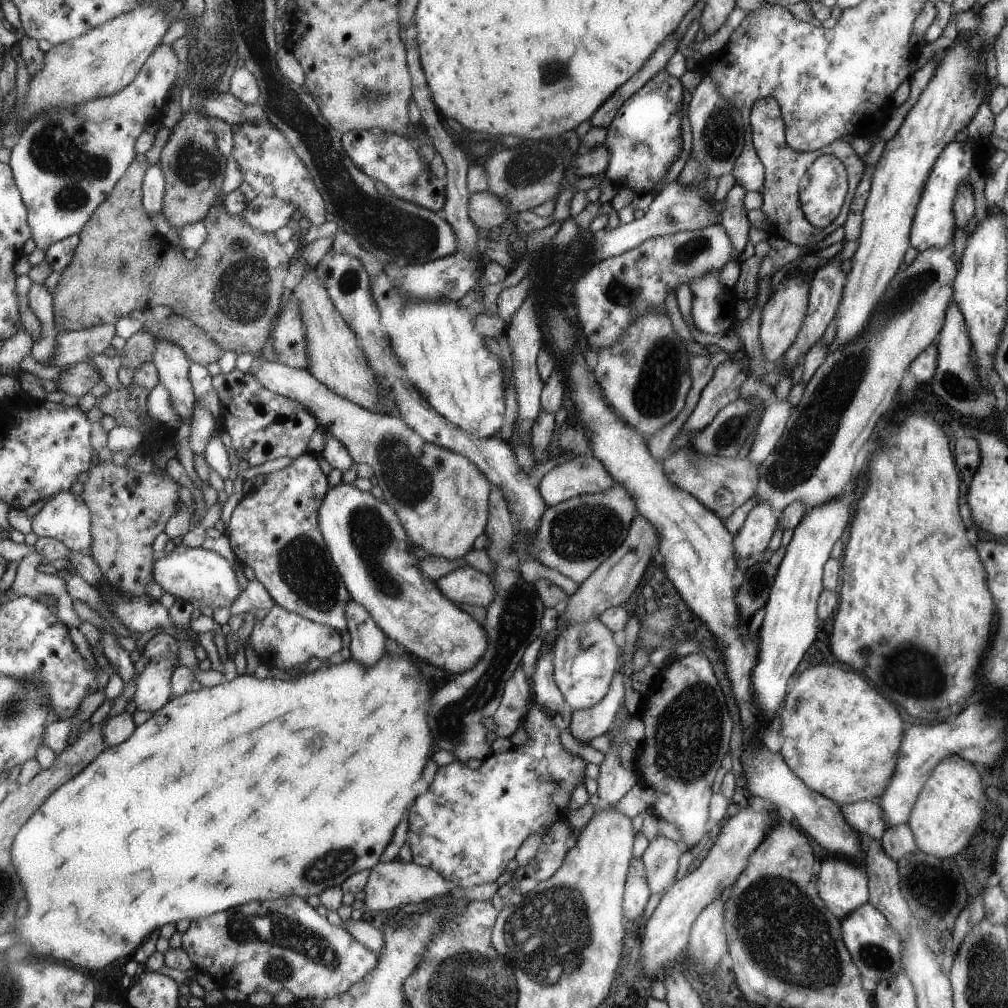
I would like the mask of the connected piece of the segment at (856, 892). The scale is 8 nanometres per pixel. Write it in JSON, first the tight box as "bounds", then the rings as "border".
{"bounds":[818,859,869,920],"border":[[[823,859],[818,874],[818,895],[839,920],[844,919],[848,912],[869,900],[867,872],[845,860]]]}

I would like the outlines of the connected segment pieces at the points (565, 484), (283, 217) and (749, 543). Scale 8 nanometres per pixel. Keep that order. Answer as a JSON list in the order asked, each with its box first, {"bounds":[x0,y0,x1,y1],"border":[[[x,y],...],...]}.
[{"bounds":[538,456,613,507],"border":[[[581,456],[581,458],[571,459],[562,465],[555,466],[545,474],[538,485],[548,507],[558,505],[560,502],[585,494],[585,492],[599,494],[599,492],[605,492],[609,488],[613,488],[613,476],[605,470],[601,460],[591,458],[591,456]]]},{"bounds":[242,194,298,233],"border":[[[259,194],[248,202],[242,215],[256,229],[274,233],[287,226],[291,219],[298,215],[297,210],[298,208],[293,203],[288,203],[288,200]]]},{"bounds":[734,501,778,566],"border":[[[759,501],[749,510],[741,529],[734,538],[734,559],[739,566],[752,565],[761,560],[761,554],[771,540],[778,524],[777,512],[767,501]]]}]

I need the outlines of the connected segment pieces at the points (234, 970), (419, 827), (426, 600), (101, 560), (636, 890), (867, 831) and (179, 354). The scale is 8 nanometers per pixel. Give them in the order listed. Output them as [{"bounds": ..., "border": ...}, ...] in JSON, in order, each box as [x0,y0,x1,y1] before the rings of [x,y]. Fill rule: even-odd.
[{"bounds":[181,895,379,1002],"border":[[[297,895],[279,900],[255,900],[243,908],[237,906],[227,912],[213,914],[207,920],[201,918],[191,922],[183,933],[181,946],[191,957],[196,971],[209,974],[221,988],[234,987],[246,995],[262,990],[271,996],[286,988],[301,1001],[313,999],[320,1002],[342,995],[355,983],[360,983],[379,962],[378,952],[353,938],[344,927],[329,924],[329,920],[321,916],[304,897]]]},{"bounds":[406,707,587,888],"border":[[[542,707],[530,708],[524,718],[523,728],[528,734],[525,744],[514,746],[511,751],[494,752],[477,770],[472,770],[467,763],[459,760],[438,767],[436,778],[426,793],[410,807],[406,842],[412,846],[415,862],[434,868],[454,886],[469,888],[497,882],[531,834],[541,830],[543,824],[547,830],[553,823],[565,818],[573,790],[579,783],[584,783],[587,761],[571,754],[561,744],[562,730],[555,728],[553,715]]]},{"bounds":[319,481,489,674],"border":[[[341,481],[329,487],[319,509],[319,520],[328,548],[352,598],[369,609],[387,636],[407,646],[419,658],[429,660],[439,668],[447,668],[451,674],[471,670],[485,656],[489,648],[487,632],[475,618],[471,618],[467,612],[461,612],[461,608],[445,598],[437,588],[437,582],[421,570],[422,560],[413,553],[413,546],[416,546],[414,540],[406,531],[398,512],[384,498],[377,499],[370,491]]]},{"bounds":[82,460,181,596],"border":[[[99,460],[96,466],[88,471],[89,478],[84,483],[82,497],[86,500],[92,512],[92,557],[101,567],[106,579],[125,591],[135,596],[147,594],[147,584],[151,582],[154,574],[154,564],[157,555],[154,552],[155,539],[165,530],[167,520],[177,512],[177,504],[181,500],[181,486],[167,475],[141,473],[138,476],[129,472],[123,465],[115,466],[112,461]]]},{"bounds":[624,856,650,920],"border":[[[634,856],[631,859],[624,892],[624,915],[626,918],[635,920],[641,914],[650,893],[642,860]]]},{"bounds":[839,800,886,840],"border":[[[877,800],[847,803],[839,808],[845,822],[855,832],[876,840],[880,840],[886,832],[886,822]]]},{"bounds":[154,338,198,421],"border":[[[156,338],[157,348],[154,361],[160,372],[161,384],[171,394],[171,405],[182,421],[190,418],[198,398],[190,379],[190,366],[193,364],[187,353],[173,341]]]}]

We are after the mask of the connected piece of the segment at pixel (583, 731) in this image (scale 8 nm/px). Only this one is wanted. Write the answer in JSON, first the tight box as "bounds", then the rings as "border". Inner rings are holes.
{"bounds":[570,670,625,745],"border":[[[619,670],[609,688],[609,694],[596,707],[572,712],[570,730],[573,737],[583,745],[589,745],[593,738],[607,734],[607,730],[616,722],[615,716],[622,707],[625,698],[625,676]]]}

